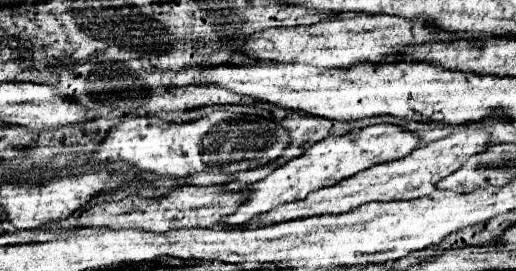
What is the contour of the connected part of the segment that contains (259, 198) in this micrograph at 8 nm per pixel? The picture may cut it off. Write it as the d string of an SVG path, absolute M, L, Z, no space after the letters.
M389 123L369 125L363 129L339 135L339 137L331 135L331 137L315 143L313 147L309 147L303 155L277 167L263 181L253 183L251 191L255 191L255 195L251 195L251 199L247 199L247 203L243 203L243 207L239 207L239 211L235 211L235 215L229 215L227 219L223 219L223 225L237 227L237 225L249 223L259 213L265 213L269 209L275 209L275 207L295 201L295 199L305 199L307 193L311 193L319 187L325 187L325 185L335 185L335 183L339 183L339 179L351 177L359 171L365 171L367 167L371 167L375 163L383 163L383 161L391 161L391 159L409 155L413 149L417 149L419 143L421 143L419 131L409 131L399 125L389 125Z

